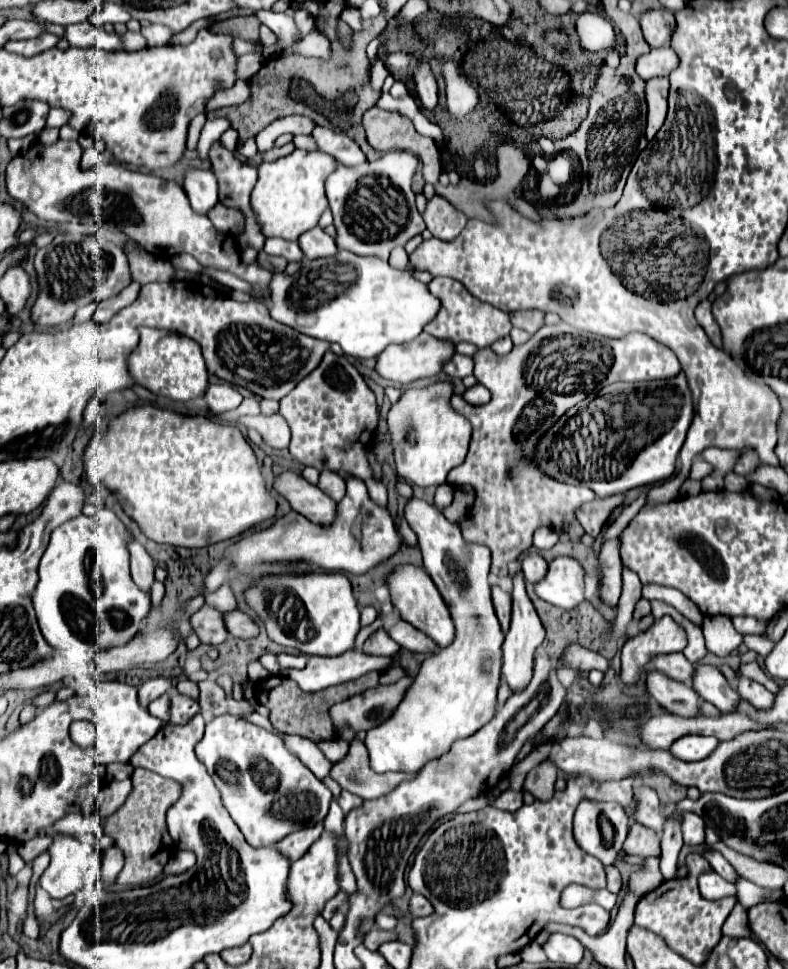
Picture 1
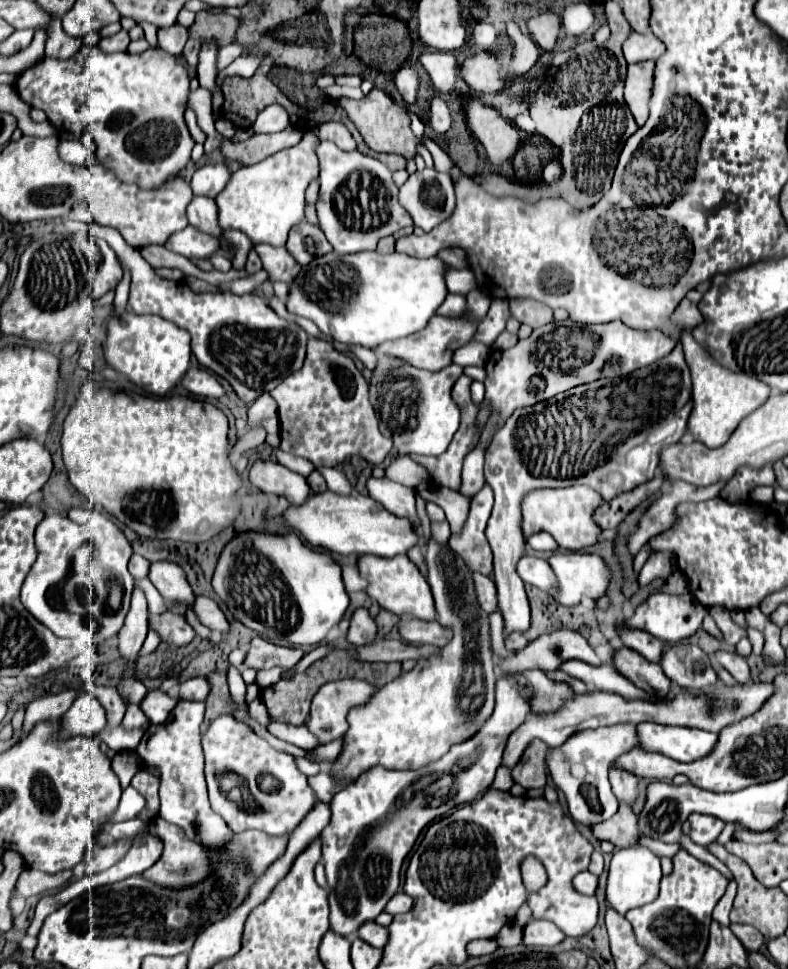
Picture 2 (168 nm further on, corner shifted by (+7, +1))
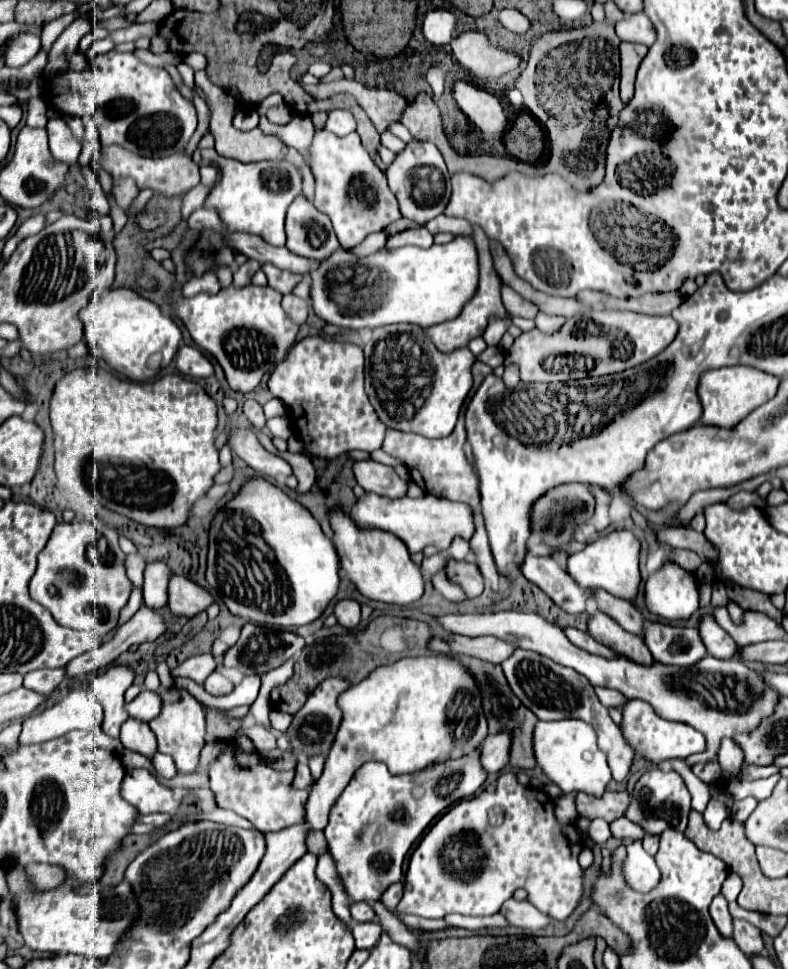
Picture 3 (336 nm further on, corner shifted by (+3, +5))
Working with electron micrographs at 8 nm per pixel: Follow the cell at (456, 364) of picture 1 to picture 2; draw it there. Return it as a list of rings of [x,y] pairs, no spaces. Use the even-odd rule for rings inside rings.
[[[469,342],[465,346],[461,346],[455,354],[453,354],[453,362],[461,364],[461,366],[483,366],[487,362],[489,356],[489,348],[481,342]]]

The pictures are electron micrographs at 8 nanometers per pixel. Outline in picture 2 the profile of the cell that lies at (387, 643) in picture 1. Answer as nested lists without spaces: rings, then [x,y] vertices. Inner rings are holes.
[[[357,608],[351,614],[351,624],[349,624],[349,630],[347,630],[347,640],[353,646],[365,646],[365,644],[375,640],[375,634],[377,634],[377,626],[375,626],[373,618],[369,616],[367,608]]]

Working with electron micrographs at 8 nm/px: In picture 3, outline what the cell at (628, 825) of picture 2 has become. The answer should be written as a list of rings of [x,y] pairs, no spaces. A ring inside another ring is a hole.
[[[607,792],[603,798],[591,798],[587,794],[575,796],[577,816],[587,818],[587,820],[603,818],[607,822],[613,822],[613,820],[625,816],[629,802],[631,800],[629,800],[627,792]]]

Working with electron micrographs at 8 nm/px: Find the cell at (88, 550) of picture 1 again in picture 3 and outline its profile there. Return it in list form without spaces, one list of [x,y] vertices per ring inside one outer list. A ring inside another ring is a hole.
[[[75,520],[75,522],[59,522],[53,528],[51,538],[47,540],[47,546],[41,550],[39,554],[39,564],[37,564],[37,572],[33,574],[33,578],[29,580],[29,590],[31,590],[31,598],[35,602],[39,602],[41,606],[45,606],[57,624],[73,628],[73,630],[93,630],[101,636],[107,636],[109,632],[113,632],[117,628],[117,620],[119,620],[119,612],[121,608],[127,604],[131,590],[133,590],[133,582],[127,576],[125,570],[125,554],[119,548],[119,532],[117,528],[113,528],[111,524],[91,524],[85,520]],[[95,546],[99,550],[99,564],[93,564],[93,560],[89,560],[87,556],[87,548]]]

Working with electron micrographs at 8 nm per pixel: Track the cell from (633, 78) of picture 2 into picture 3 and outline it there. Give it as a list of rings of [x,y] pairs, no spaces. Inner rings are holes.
[[[621,44],[621,100],[627,104],[635,94],[635,74],[639,70],[639,62],[647,56],[647,46],[643,44]]]

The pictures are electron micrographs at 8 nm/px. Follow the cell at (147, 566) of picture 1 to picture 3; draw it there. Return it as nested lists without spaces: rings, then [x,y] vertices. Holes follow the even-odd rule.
[[[109,666],[107,672],[89,680],[91,692],[105,708],[103,732],[111,738],[119,738],[119,728],[129,718],[123,694],[133,684],[133,680],[135,672],[131,666]]]

